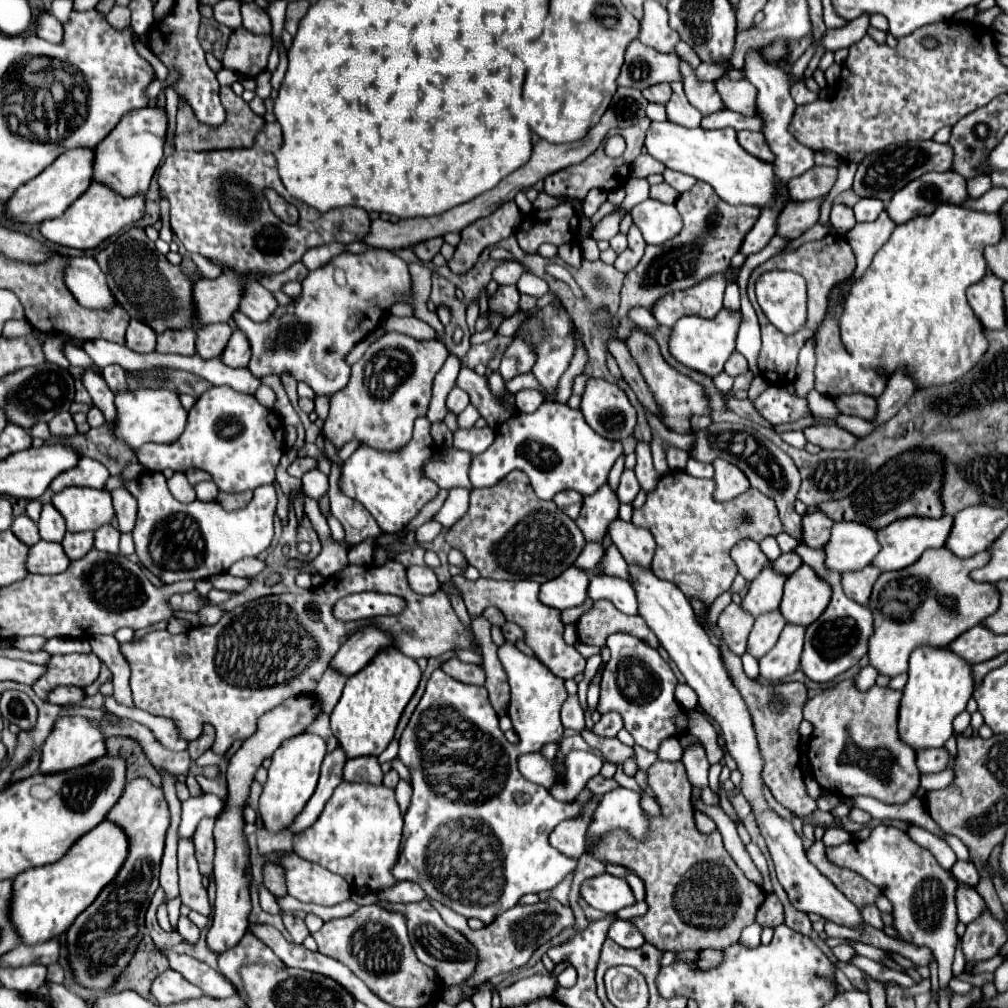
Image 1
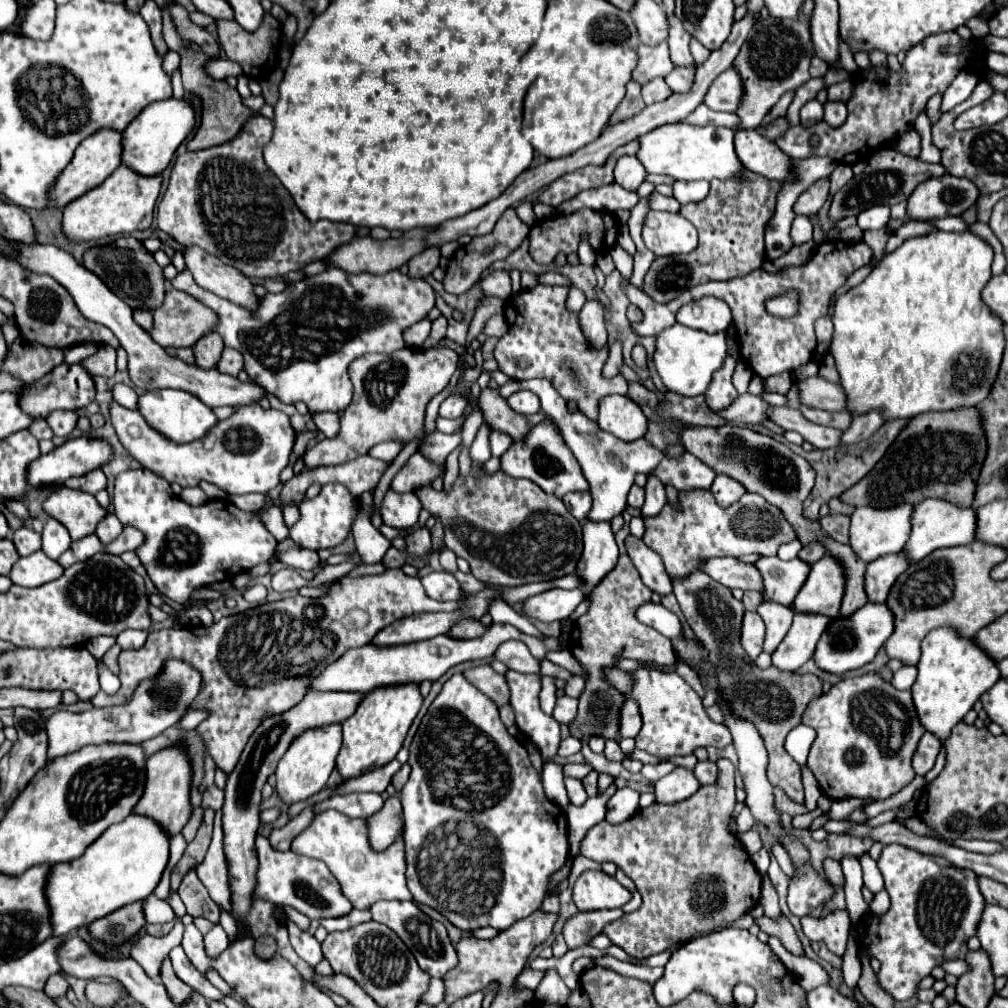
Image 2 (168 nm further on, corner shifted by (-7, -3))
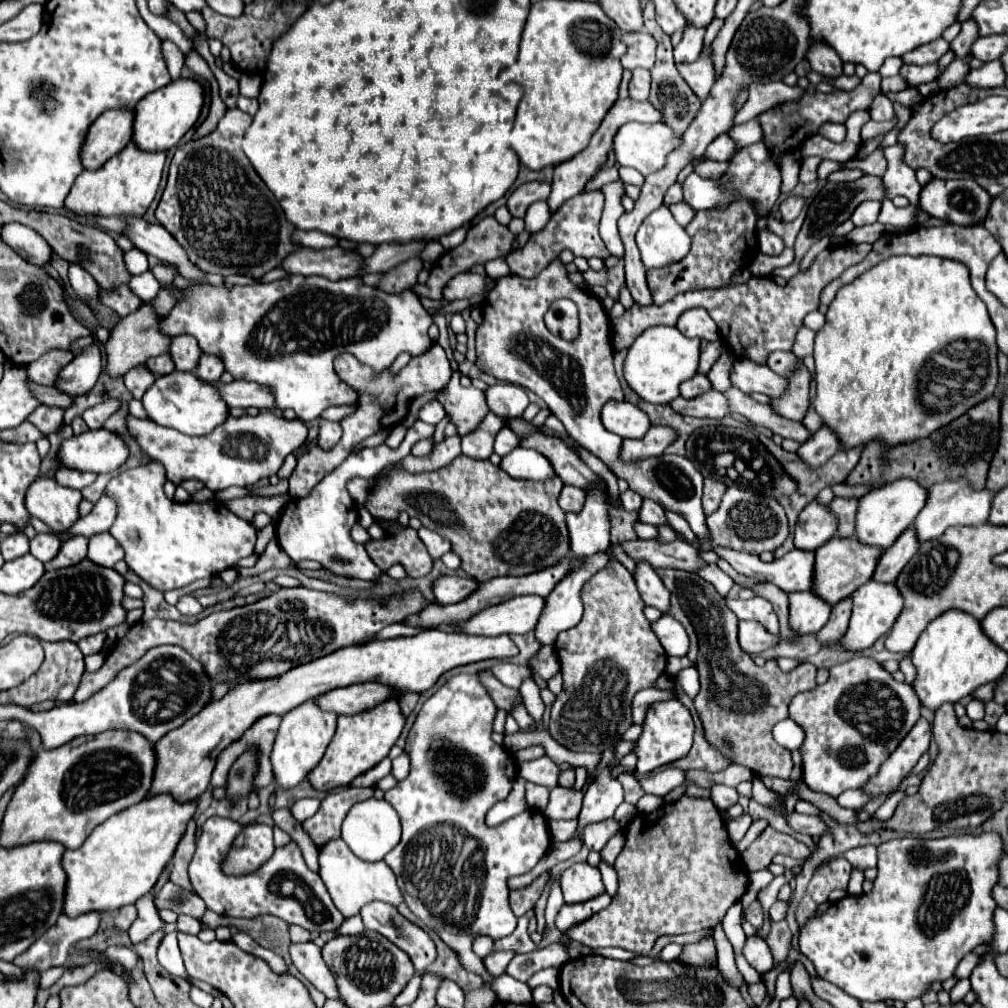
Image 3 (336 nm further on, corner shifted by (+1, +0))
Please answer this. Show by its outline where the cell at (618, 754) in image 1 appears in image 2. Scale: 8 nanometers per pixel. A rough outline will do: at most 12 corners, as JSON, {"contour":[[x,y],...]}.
{"contour":[[559,696],[553,718],[559,724],[569,724],[577,714],[577,700]]}

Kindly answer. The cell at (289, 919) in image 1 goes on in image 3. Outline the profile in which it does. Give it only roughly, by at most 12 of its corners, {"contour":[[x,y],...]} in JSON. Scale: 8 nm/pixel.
{"contour":[[291,943],[293,965],[325,997],[339,999],[335,977],[313,943]]}

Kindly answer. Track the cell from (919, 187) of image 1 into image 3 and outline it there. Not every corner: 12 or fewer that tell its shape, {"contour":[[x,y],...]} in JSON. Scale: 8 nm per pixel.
{"contour":[[931,179],[919,209],[955,225],[987,217],[991,197],[971,179]]}

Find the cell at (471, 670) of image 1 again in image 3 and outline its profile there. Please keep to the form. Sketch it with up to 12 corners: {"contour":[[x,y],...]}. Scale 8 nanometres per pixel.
{"contour":[[479,671],[481,685],[497,707],[509,711],[519,691],[491,671]]}

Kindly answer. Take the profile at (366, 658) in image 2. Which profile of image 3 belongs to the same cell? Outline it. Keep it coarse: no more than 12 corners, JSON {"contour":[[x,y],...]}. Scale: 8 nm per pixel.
{"contour":[[427,629],[235,685],[155,743],[149,797],[197,801],[259,717],[337,687],[427,691],[517,655],[509,635]]}

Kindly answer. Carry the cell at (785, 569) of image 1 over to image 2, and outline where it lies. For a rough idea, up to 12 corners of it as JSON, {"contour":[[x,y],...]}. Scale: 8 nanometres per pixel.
{"contour":[[821,542],[805,544],[799,558],[807,564],[815,564],[825,556]]}

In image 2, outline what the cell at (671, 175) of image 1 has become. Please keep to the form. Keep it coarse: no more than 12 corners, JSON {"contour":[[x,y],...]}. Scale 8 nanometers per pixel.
{"contour":[[709,182],[673,184],[681,204],[701,202],[709,194]]}

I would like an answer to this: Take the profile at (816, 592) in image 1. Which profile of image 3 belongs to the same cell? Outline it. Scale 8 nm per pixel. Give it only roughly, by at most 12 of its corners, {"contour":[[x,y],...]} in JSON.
{"contour":[[831,537],[811,591],[829,605],[869,581],[881,549]]}

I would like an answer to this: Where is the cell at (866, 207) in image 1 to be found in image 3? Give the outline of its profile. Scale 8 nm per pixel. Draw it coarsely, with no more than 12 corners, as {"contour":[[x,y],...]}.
{"contour":[[863,201],[851,221],[871,225],[881,211],[879,201]]}

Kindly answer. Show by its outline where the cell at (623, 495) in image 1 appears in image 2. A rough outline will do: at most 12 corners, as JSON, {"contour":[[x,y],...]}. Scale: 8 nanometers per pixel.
{"contour":[[633,484],[627,504],[641,508],[645,490]]}

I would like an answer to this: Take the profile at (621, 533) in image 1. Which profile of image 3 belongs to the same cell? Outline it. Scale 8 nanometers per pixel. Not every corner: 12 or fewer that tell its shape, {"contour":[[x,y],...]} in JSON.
{"contour":[[637,561],[635,577],[641,599],[661,613],[671,593],[647,561]]}

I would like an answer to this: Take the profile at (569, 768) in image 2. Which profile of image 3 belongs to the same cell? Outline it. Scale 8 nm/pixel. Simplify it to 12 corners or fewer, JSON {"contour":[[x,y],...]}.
{"contour":[[547,755],[519,763],[519,775],[553,789],[561,769]]}

